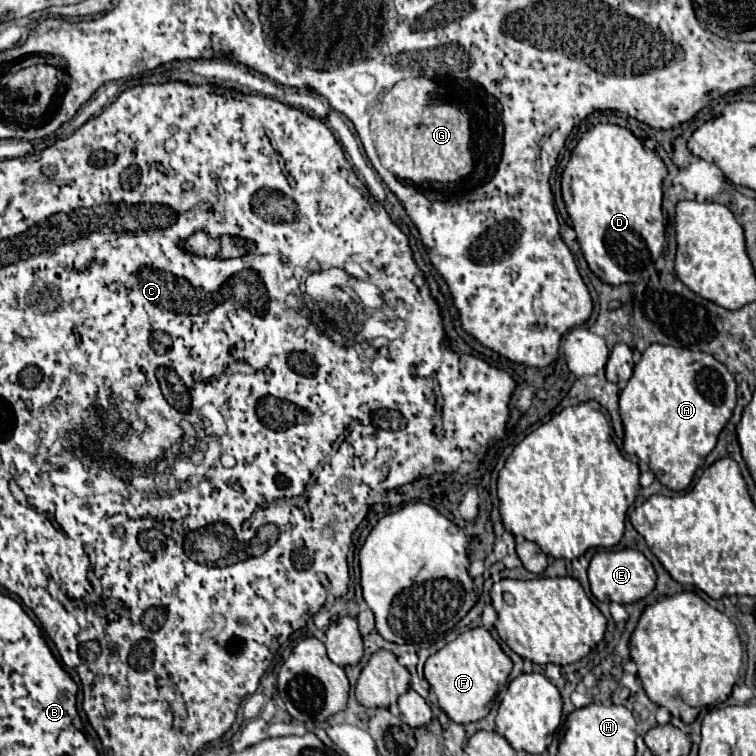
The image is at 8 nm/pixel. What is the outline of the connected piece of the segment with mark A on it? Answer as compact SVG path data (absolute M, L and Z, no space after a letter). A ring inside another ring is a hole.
M652 344L650 348L644 350L642 360L634 366L632 378L620 392L619 410L624 424L622 448L626 454L638 456L642 462L646 462L654 472L654 476L666 488L682 492L688 488L696 470L704 464L706 456L716 446L718 434L730 420L734 406L736 406L736 380L722 362L704 352Z

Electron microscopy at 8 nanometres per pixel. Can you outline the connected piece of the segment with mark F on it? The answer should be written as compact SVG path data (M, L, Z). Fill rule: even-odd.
M472 628L460 634L454 642L432 654L424 664L424 676L436 694L438 706L456 724L482 720L490 712L490 702L498 694L498 684L508 680L512 660L502 652L500 644L486 628Z

